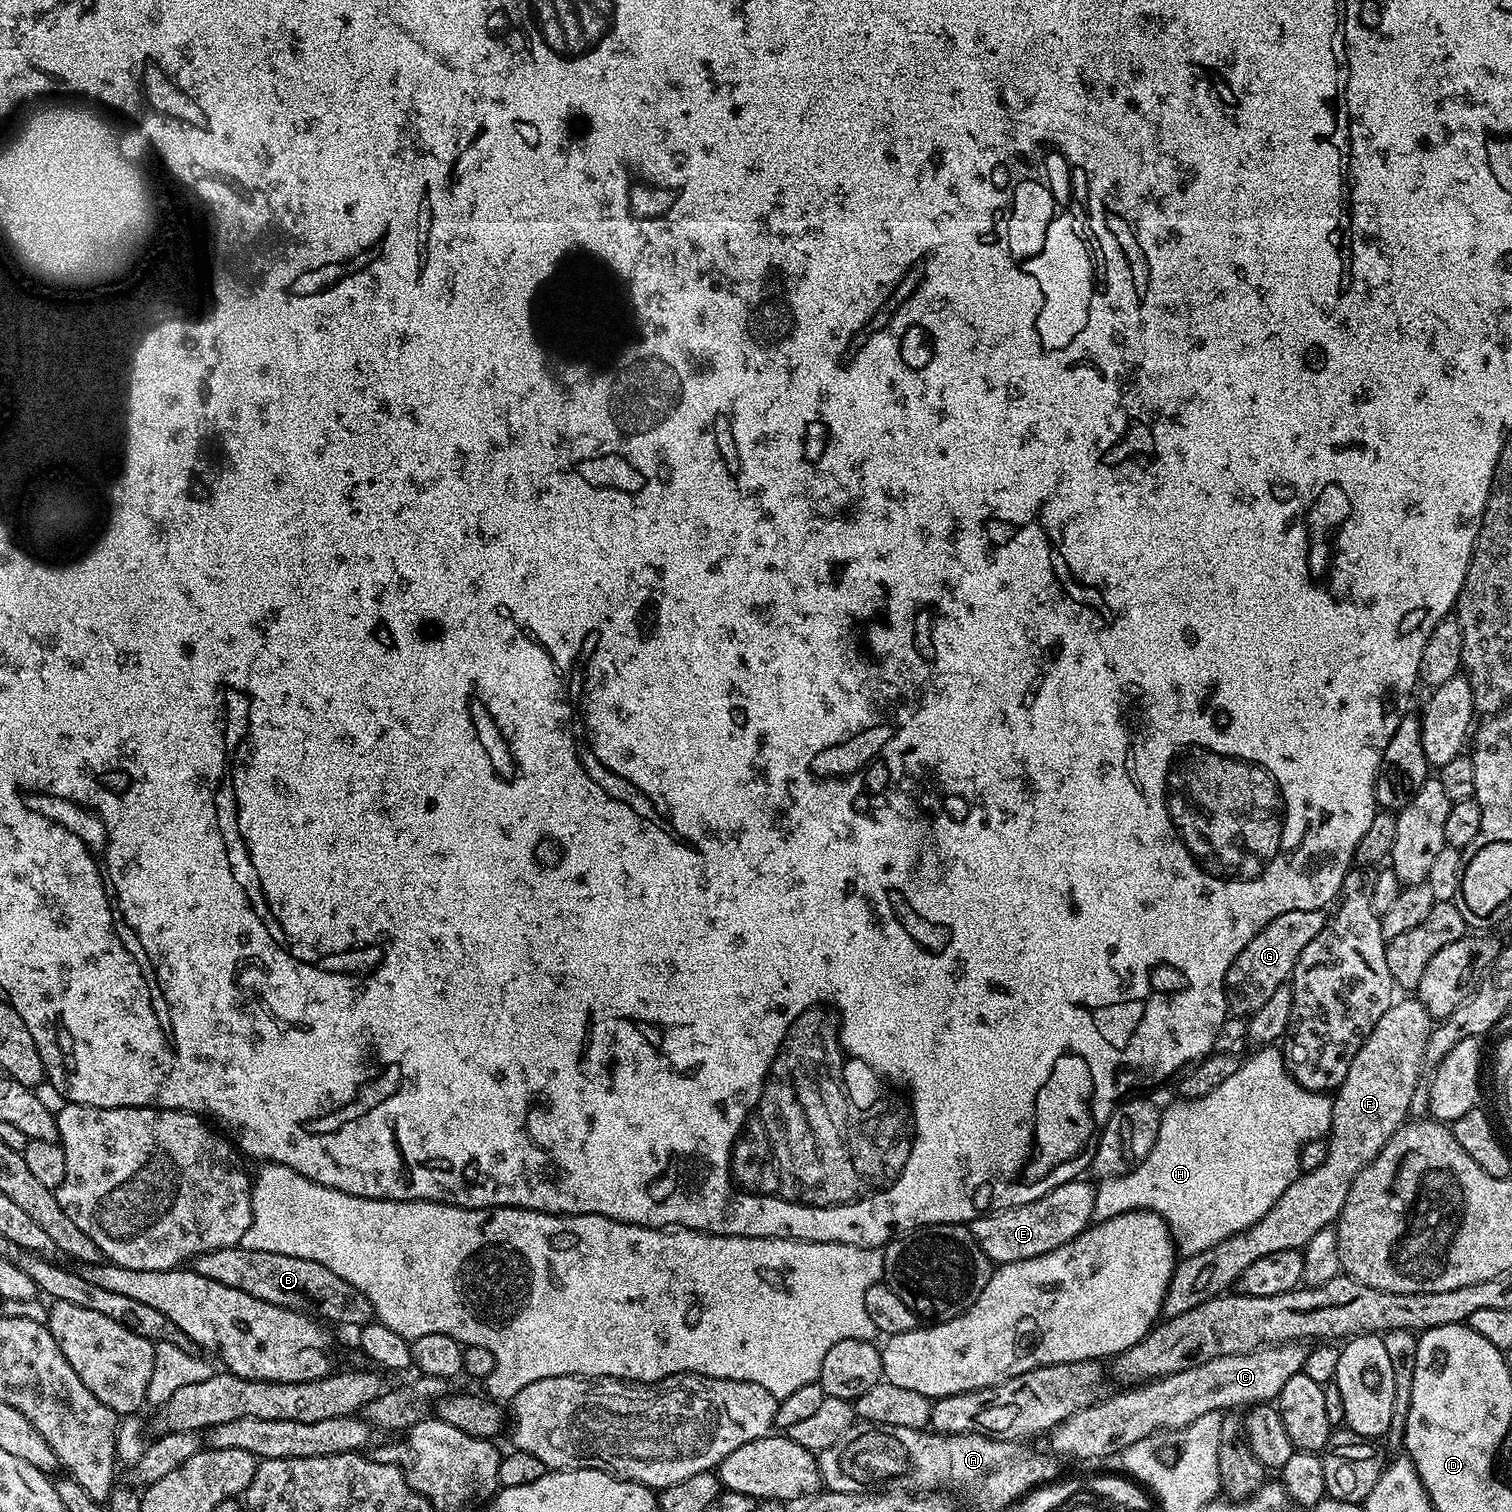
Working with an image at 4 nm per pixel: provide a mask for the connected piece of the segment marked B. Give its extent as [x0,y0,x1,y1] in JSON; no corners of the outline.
[191,1245,374,1326]

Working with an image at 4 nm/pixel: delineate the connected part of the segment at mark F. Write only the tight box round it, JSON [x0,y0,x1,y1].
[1162,998,1434,1317]

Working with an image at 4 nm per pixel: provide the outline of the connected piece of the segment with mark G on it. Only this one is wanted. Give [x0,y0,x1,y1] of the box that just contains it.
[1224,910,1325,1018]

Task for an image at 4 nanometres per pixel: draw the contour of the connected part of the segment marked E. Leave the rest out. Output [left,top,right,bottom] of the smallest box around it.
[971,1178,1096,1265]

